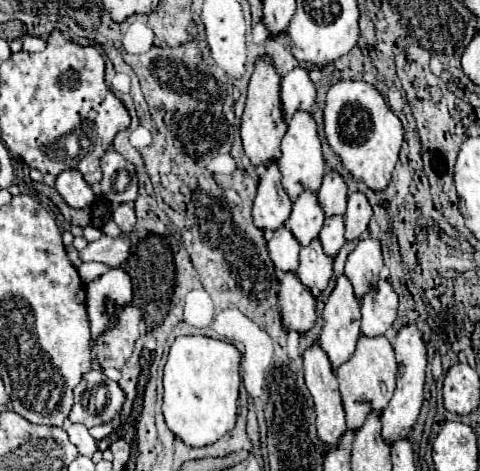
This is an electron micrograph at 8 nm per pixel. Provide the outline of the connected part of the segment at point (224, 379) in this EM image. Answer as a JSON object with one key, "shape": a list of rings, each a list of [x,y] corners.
{"shape":[[[207,336],[175,338],[165,364],[163,416],[169,430],[189,446],[207,446],[223,438],[237,420],[239,400],[239,350]]]}

